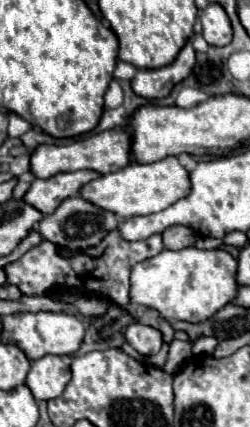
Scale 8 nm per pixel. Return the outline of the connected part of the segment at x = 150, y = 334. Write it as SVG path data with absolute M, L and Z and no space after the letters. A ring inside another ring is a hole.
M137 322L129 324L125 330L125 338L143 356L157 354L163 346L161 332L153 326L147 326L147 324L137 324Z

